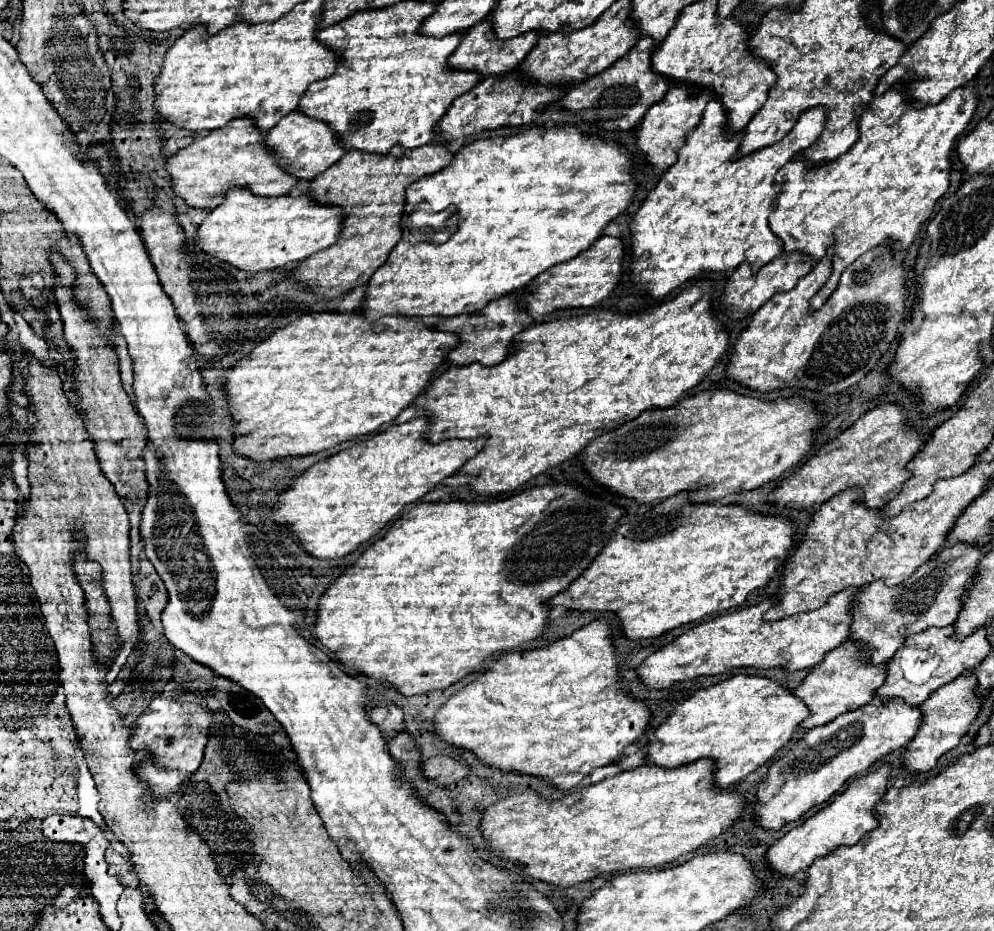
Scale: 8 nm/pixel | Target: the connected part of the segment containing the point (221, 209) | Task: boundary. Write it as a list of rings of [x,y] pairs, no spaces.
[[[228,189],[224,201],[198,227],[194,247],[240,271],[258,273],[304,261],[312,253],[334,245],[340,231],[342,211],[318,205],[308,195],[256,197],[246,189]]]

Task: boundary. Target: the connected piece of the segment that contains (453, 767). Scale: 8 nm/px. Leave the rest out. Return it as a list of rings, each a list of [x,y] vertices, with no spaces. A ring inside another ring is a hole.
[[[432,757],[432,759],[426,759],[422,761],[422,771],[428,779],[432,779],[438,787],[450,787],[454,785],[456,781],[464,779],[468,775],[468,767],[458,763],[456,759],[450,759],[450,757]]]

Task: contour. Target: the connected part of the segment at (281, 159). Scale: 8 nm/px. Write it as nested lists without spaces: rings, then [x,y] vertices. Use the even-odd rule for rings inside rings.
[[[292,111],[290,115],[282,117],[282,121],[278,121],[278,125],[274,125],[262,139],[262,145],[266,145],[268,151],[274,153],[276,163],[290,173],[296,179],[314,179],[320,173],[324,173],[330,165],[334,165],[346,151],[338,145],[336,133],[322,121],[310,119],[304,113]]]

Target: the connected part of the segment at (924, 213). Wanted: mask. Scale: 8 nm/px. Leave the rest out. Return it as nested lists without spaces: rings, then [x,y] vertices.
[[[894,85],[888,93],[870,101],[870,105],[866,107],[866,111],[858,121],[860,137],[848,149],[848,153],[808,171],[804,167],[804,161],[796,157],[776,173],[776,183],[780,185],[780,191],[772,203],[774,211],[770,213],[768,221],[776,237],[782,239],[784,255],[800,251],[808,255],[812,261],[820,261],[826,257],[830,247],[834,249],[830,279],[812,297],[810,301],[812,311],[820,309],[826,303],[826,299],[838,287],[842,271],[866,251],[886,243],[890,243],[892,251],[904,251],[912,245],[912,241],[920,231],[920,225],[930,219],[936,201],[948,191],[950,167],[952,167],[950,151],[954,149],[956,139],[962,135],[968,121],[972,119],[976,103],[978,99],[974,97],[974,89],[962,87],[952,91],[938,105],[926,105],[914,109],[904,99],[904,91],[900,89],[900,85]]]

